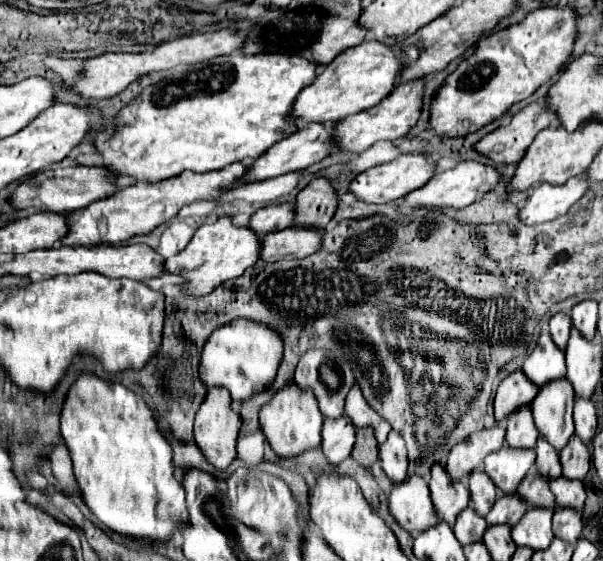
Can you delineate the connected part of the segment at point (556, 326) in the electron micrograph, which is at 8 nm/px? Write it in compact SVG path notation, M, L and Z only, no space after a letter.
M558 312L556 316L552 316L552 320L550 320L550 334L552 334L556 346L560 346L562 350L564 350L566 344L568 344L570 328L572 328L572 318L570 318L568 314Z

